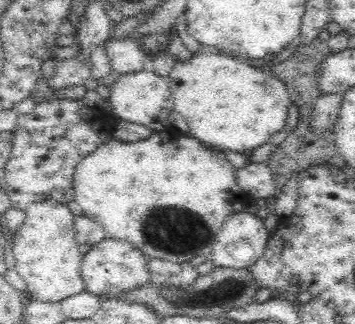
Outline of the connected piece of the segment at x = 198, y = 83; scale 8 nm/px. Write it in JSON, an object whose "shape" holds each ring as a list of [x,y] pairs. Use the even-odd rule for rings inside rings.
{"shape":[[[208,55],[179,59],[168,77],[173,109],[190,125],[190,133],[202,143],[212,143],[228,151],[256,149],[282,131],[288,121],[291,98],[284,83],[268,77],[256,67],[238,63],[228,55]]]}

